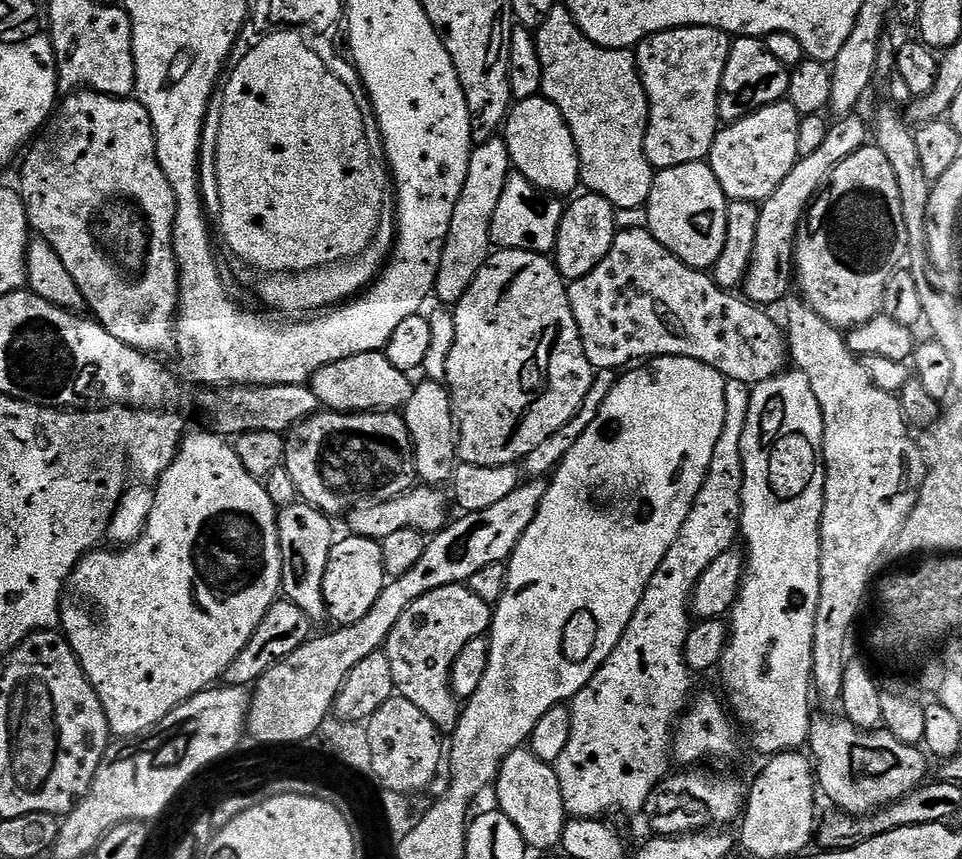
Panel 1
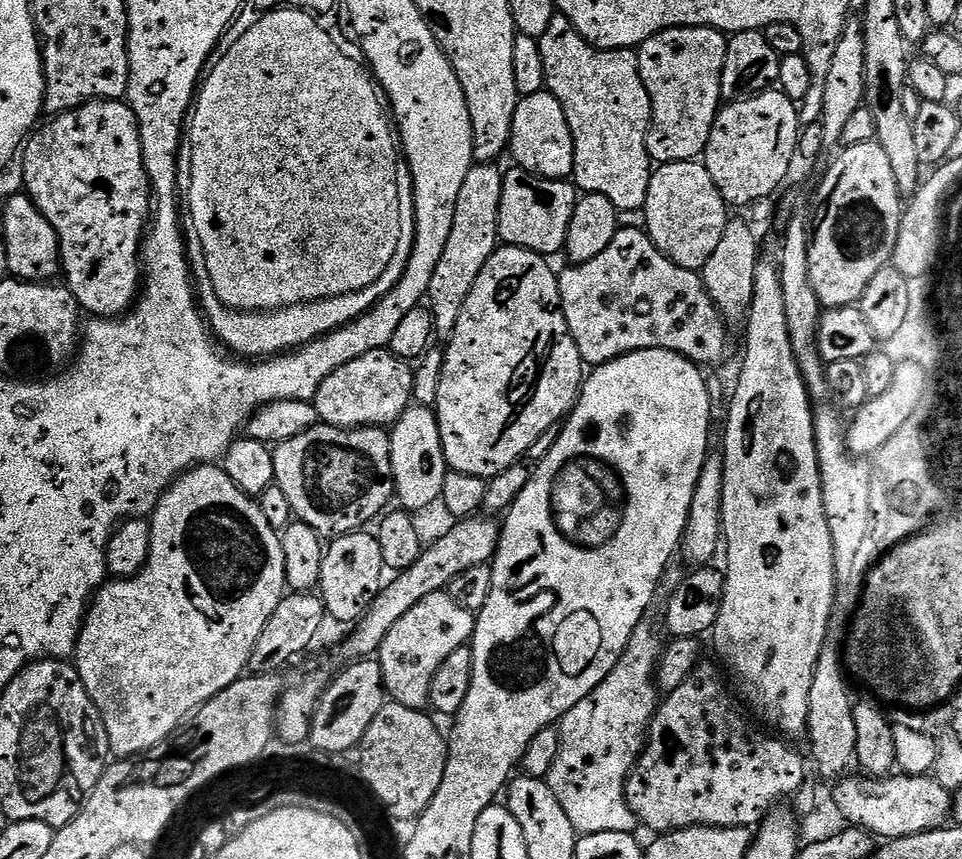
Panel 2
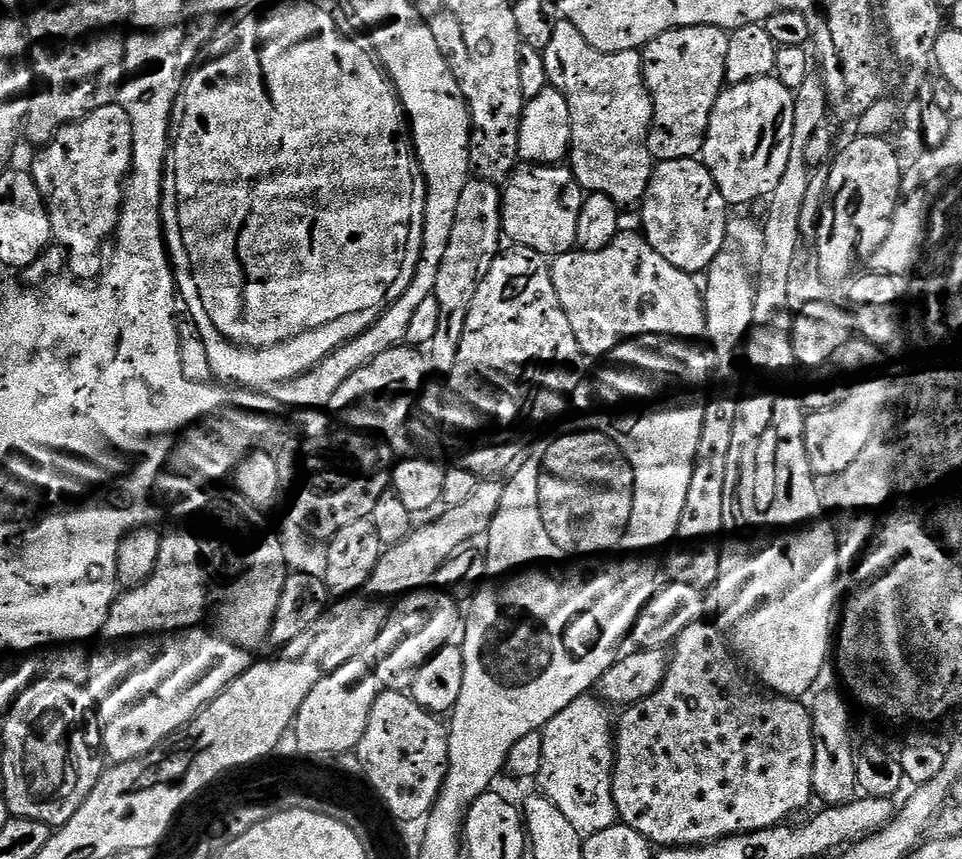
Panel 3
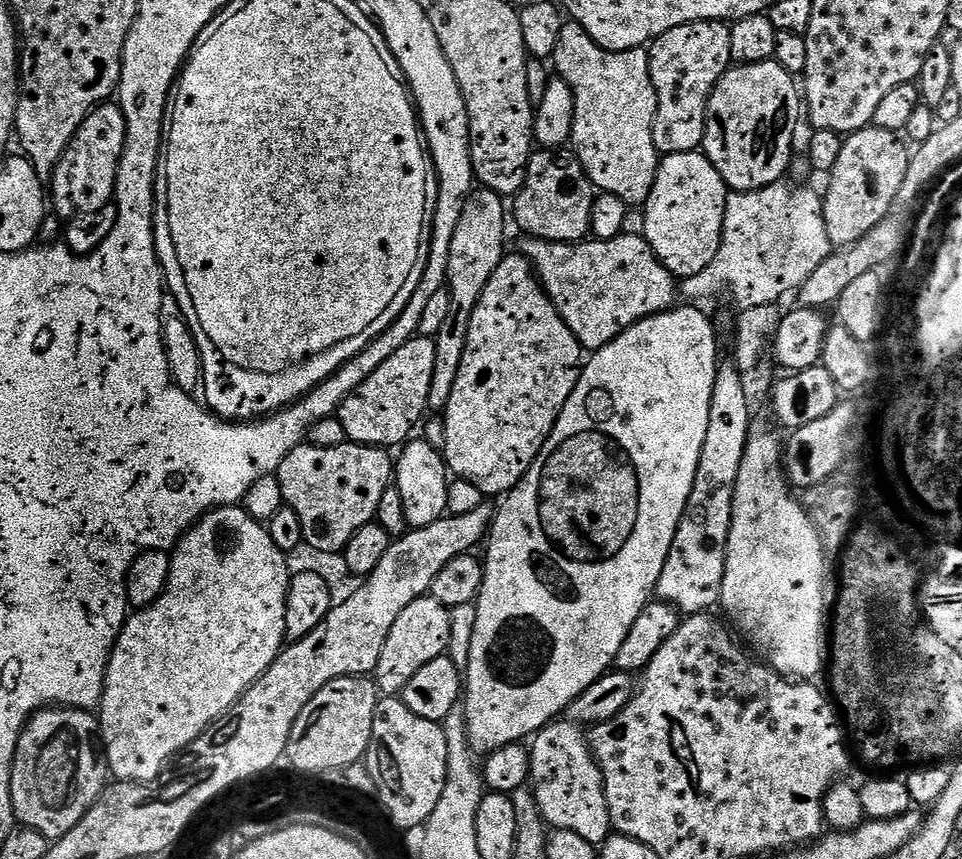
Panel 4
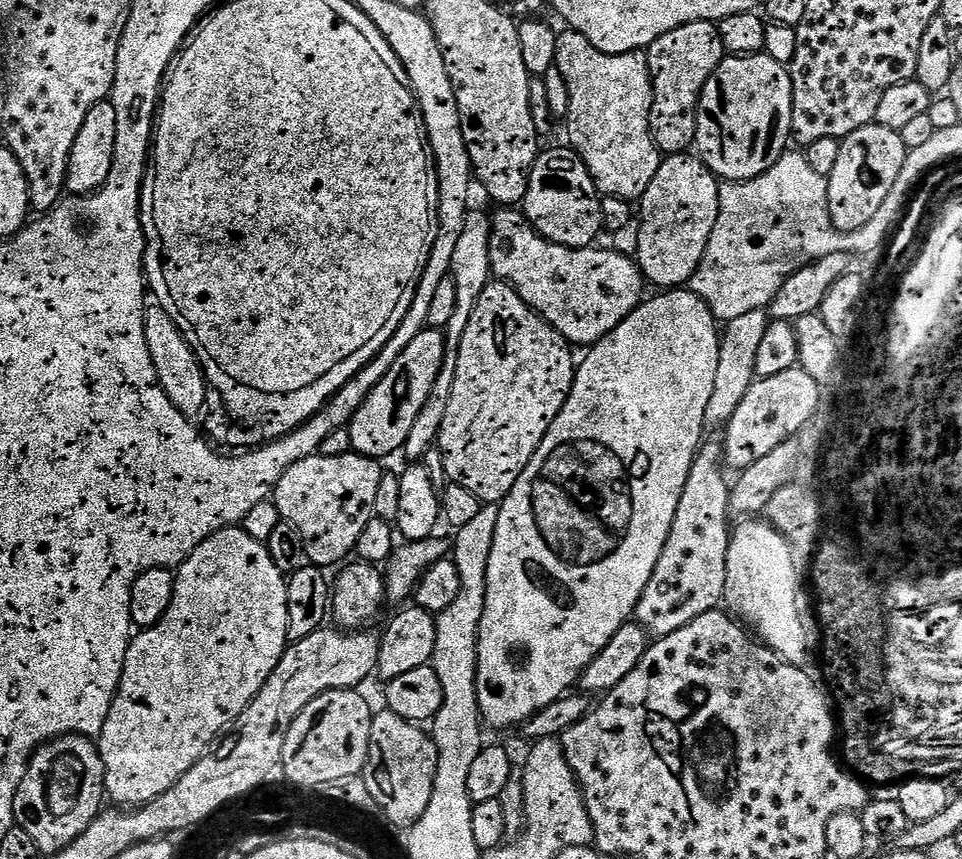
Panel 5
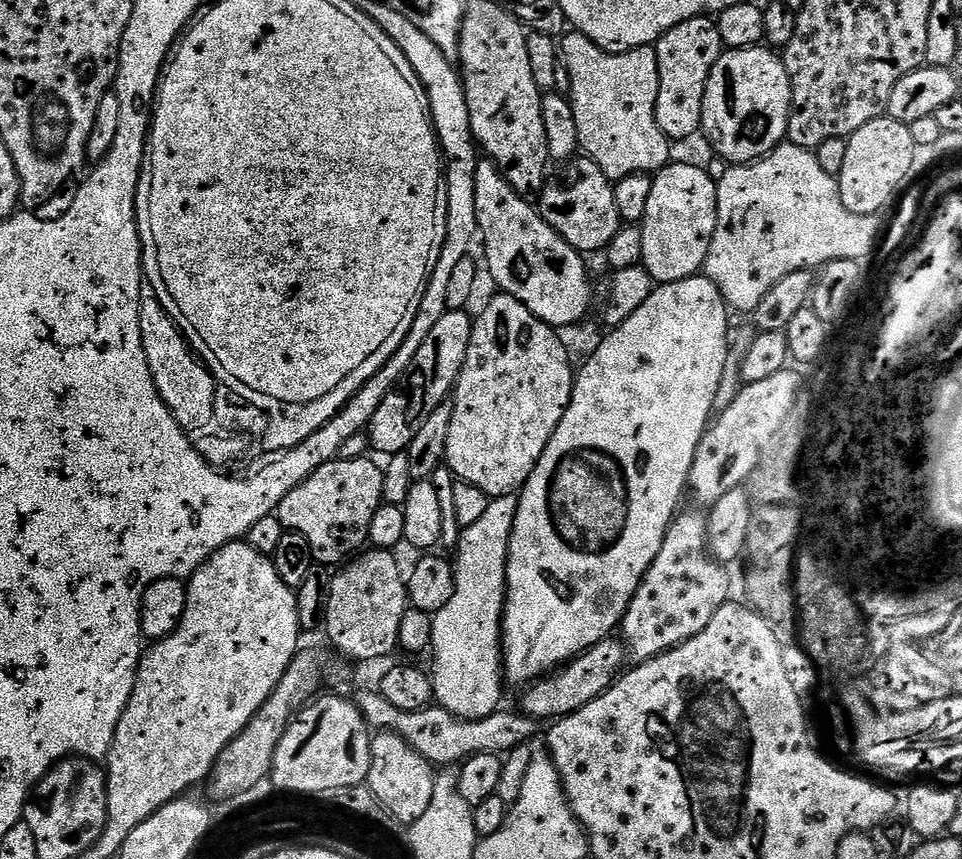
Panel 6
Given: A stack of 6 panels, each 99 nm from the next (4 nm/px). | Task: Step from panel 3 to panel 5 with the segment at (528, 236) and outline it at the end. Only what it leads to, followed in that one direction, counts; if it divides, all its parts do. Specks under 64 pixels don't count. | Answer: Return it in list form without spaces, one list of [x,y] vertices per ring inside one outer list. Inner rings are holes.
[[[571,146],[565,148],[545,147],[536,157],[536,164],[528,177],[528,189],[522,205],[524,217],[532,223],[537,232],[556,244],[565,244],[568,248],[590,248],[597,243],[600,232],[605,231],[604,206],[594,178],[586,166],[584,157]]]

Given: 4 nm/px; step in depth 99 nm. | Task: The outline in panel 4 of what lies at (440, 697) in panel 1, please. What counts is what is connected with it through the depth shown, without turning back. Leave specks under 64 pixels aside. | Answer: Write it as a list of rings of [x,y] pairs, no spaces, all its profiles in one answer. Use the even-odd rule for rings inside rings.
[[[430,594],[410,602],[410,606],[402,610],[398,622],[394,622],[390,635],[386,638],[386,646],[382,646],[382,654],[374,673],[374,683],[385,697],[399,697],[406,682],[410,682],[410,678],[414,678],[414,674],[418,674],[418,670],[422,670],[426,662],[434,662],[434,658],[447,653],[451,617],[450,609],[442,606],[442,602],[438,602]]]

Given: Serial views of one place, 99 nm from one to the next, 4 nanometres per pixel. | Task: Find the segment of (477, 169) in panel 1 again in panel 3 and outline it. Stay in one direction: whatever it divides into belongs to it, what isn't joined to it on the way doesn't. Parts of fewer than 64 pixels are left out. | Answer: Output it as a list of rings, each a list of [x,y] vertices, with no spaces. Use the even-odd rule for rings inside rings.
[[[472,178],[469,179],[466,190],[462,190],[458,214],[454,214],[450,246],[446,246],[446,255],[438,266],[438,282],[434,295],[438,298],[438,310],[442,310],[442,318],[438,318],[438,331],[426,345],[433,373],[447,374],[454,370],[454,361],[458,359],[458,346],[462,346],[466,330],[466,314],[470,310],[470,302],[474,302],[474,294],[478,294],[482,278],[486,278],[490,266],[494,266],[502,251],[500,240],[502,241],[504,230],[503,205],[501,189],[493,181]]]

